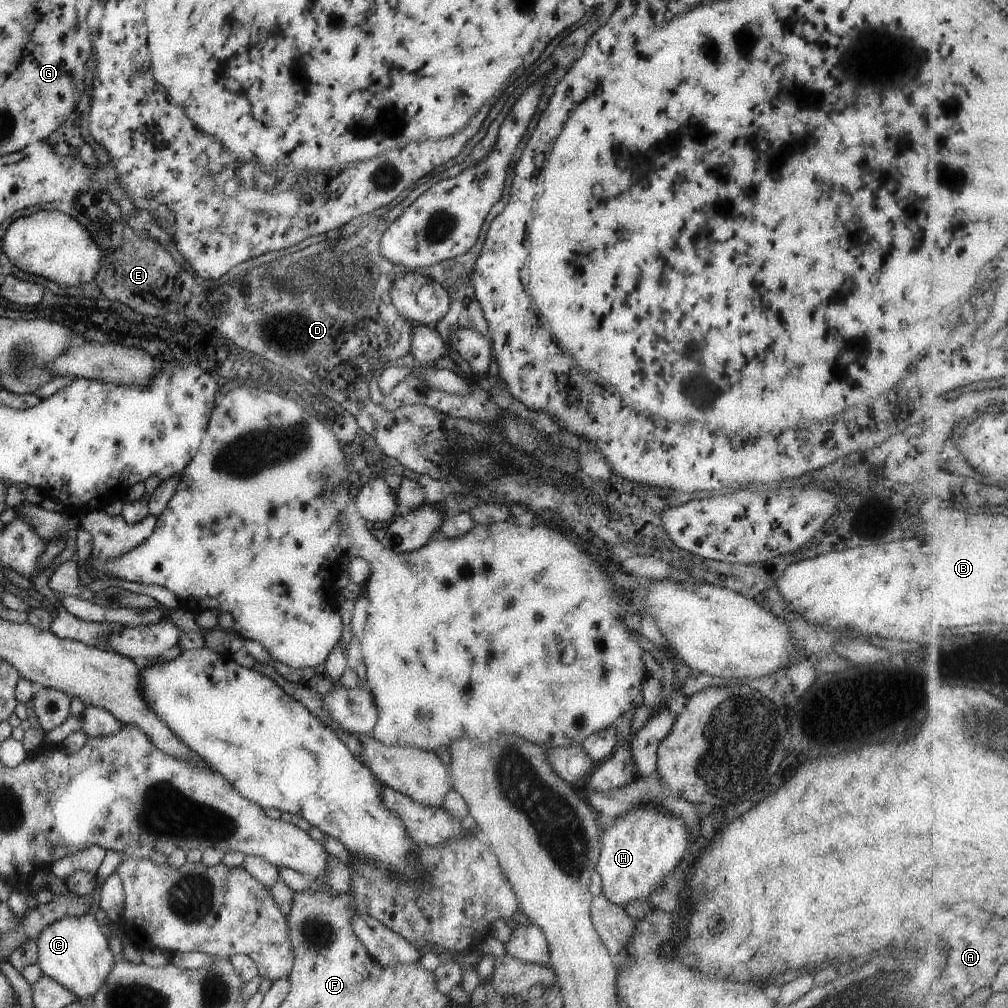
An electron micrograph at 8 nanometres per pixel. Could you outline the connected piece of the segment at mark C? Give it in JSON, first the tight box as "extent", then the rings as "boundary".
{"extent":[35,913,115,1003],"boundary":[[[93,913],[81,916],[64,916],[47,925],[35,936],[36,963],[43,975],[70,990],[77,1000],[86,1003],[99,988],[107,973],[115,964],[107,938],[102,933]]]}

